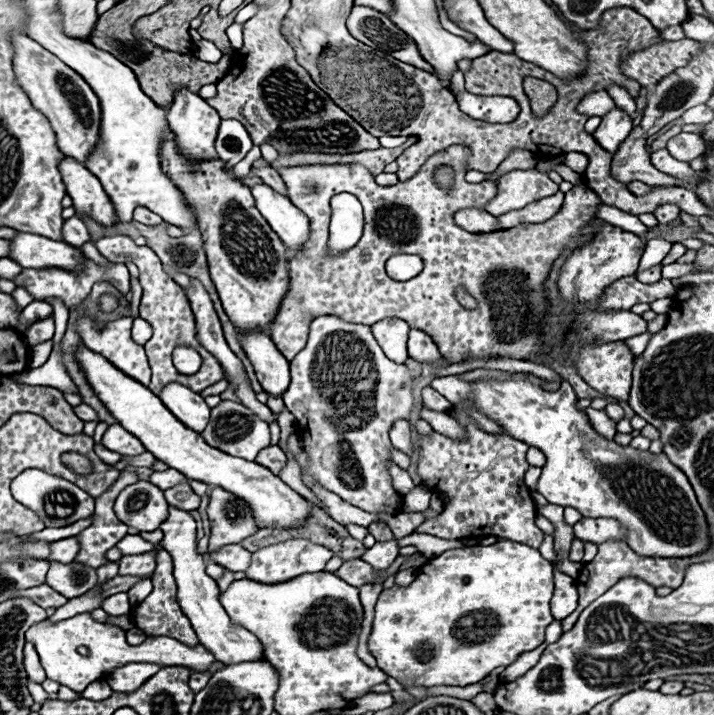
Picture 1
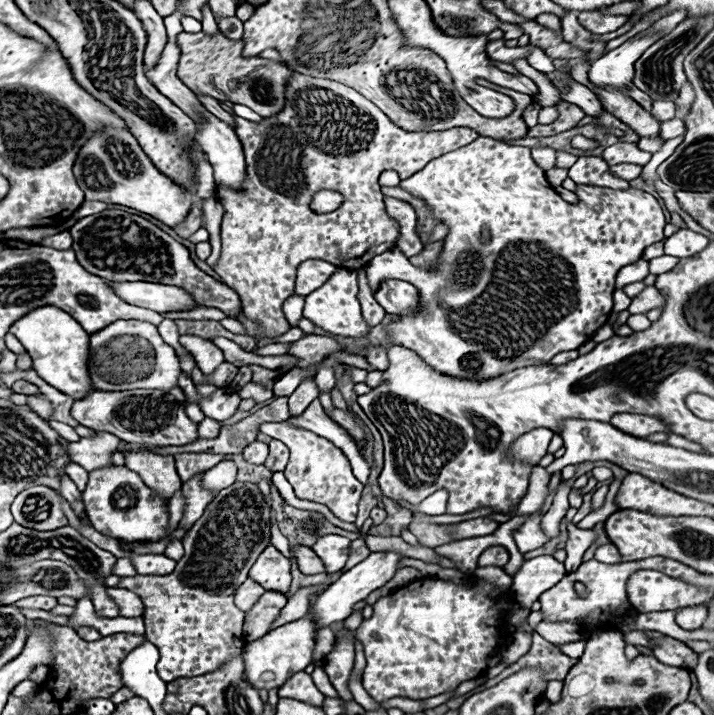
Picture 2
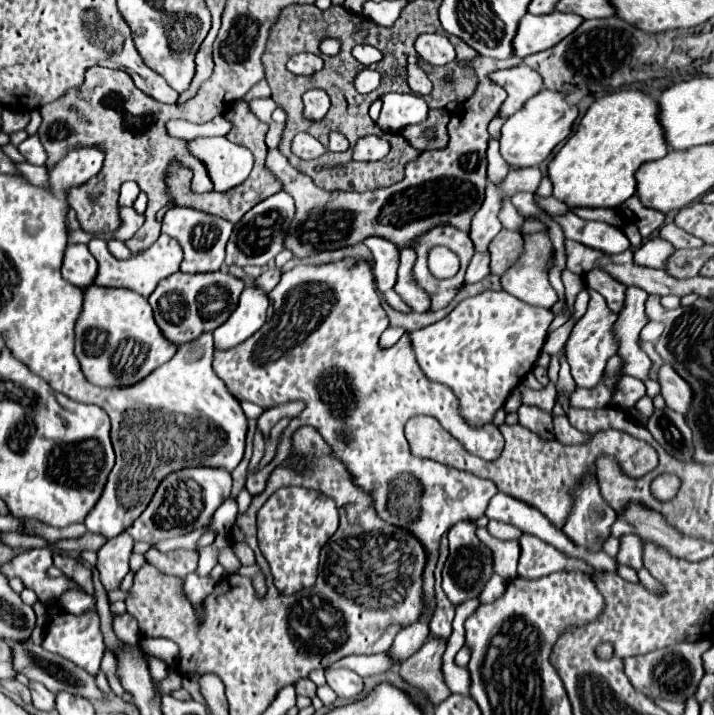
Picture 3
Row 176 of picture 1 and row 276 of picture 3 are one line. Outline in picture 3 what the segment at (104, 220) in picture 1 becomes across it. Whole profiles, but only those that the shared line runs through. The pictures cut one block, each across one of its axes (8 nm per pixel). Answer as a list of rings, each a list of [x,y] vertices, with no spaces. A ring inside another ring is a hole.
[[[68,244],[64,252],[64,264],[62,264],[64,280],[84,290],[88,288],[88,284],[94,284],[96,268],[98,264],[84,244]]]

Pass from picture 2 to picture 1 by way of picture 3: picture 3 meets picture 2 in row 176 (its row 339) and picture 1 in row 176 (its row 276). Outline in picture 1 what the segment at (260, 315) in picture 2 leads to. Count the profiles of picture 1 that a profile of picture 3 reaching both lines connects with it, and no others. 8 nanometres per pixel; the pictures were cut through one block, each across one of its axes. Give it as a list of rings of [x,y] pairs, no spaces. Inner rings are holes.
[[[462,145],[450,146],[448,150],[440,152],[438,158],[434,156],[422,166],[418,176],[398,182],[396,186],[378,186],[374,182],[374,176],[362,166],[362,164],[314,164],[314,166],[288,166],[280,168],[280,176],[286,184],[286,196],[290,202],[294,202],[296,208],[300,208],[308,220],[310,220],[310,236],[308,242],[288,258],[288,270],[290,270],[290,290],[284,298],[284,302],[278,308],[276,318],[270,324],[270,338],[274,340],[276,348],[284,354],[286,360],[292,360],[308,342],[308,322],[314,316],[320,314],[334,314],[340,316],[344,322],[354,324],[376,324],[382,318],[402,318],[408,322],[410,328],[424,330],[432,336],[442,356],[452,358],[454,362],[464,362],[470,358],[518,358],[518,360],[574,360],[578,366],[580,376],[598,392],[602,392],[606,398],[614,398],[616,402],[624,402],[630,392],[632,382],[632,360],[634,354],[624,342],[608,342],[602,346],[578,346],[572,344],[572,338],[566,338],[560,346],[550,346],[538,342],[538,320],[542,312],[546,310],[546,294],[542,290],[542,282],[548,276],[548,270],[552,262],[560,256],[564,250],[564,244],[568,244],[578,232],[596,218],[596,206],[600,204],[600,198],[594,190],[586,186],[574,186],[576,190],[570,190],[564,198],[562,208],[554,218],[550,218],[544,224],[522,224],[518,228],[510,230],[498,230],[496,234],[472,234],[462,228],[458,228],[452,220],[452,214],[462,208],[476,206],[484,210],[484,204],[494,198],[496,184],[492,182],[480,182],[470,184],[464,180],[466,174],[466,160],[471,156],[469,148]],[[448,164],[454,172],[454,182],[448,190],[442,190],[436,184],[436,168]],[[348,190],[350,194],[356,194],[364,206],[364,234],[358,240],[354,248],[340,256],[326,258],[326,242],[328,242],[328,222],[330,222],[330,200],[332,196]],[[394,254],[418,254],[424,260],[424,270],[406,280],[396,282],[392,280],[386,270],[384,262]],[[462,286],[466,288],[476,300],[476,310],[466,310],[458,304],[454,296],[454,288]]]

